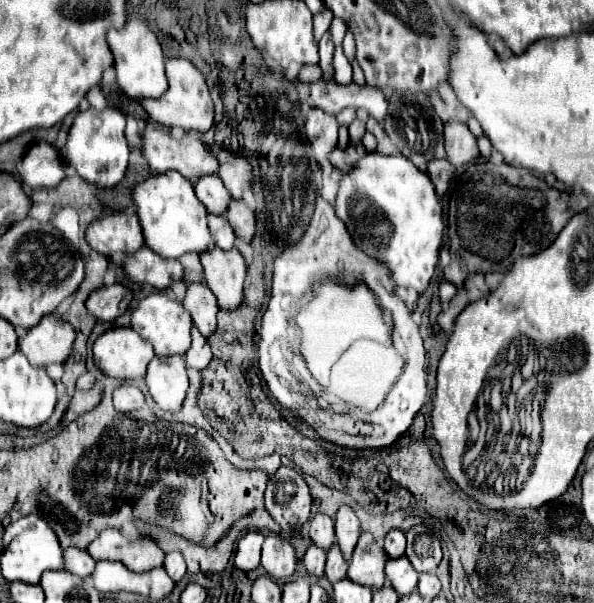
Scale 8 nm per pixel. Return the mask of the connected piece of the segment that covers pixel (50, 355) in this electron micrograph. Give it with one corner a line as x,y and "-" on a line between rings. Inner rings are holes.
47,315
41,323
19,337
19,351
33,367
63,363
75,343
73,329
61,323
55,315

